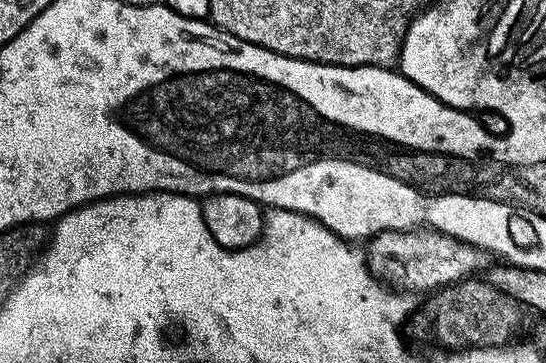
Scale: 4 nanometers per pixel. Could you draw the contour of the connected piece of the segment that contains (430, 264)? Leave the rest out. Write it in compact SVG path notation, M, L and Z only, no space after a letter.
M417 227L413 230L387 229L377 233L368 241L366 249L366 262L370 269L377 270L380 264L396 261L405 272L408 291L433 292L465 277L470 277L477 266L479 252L476 247L460 242L455 237L433 229L433 227Z

